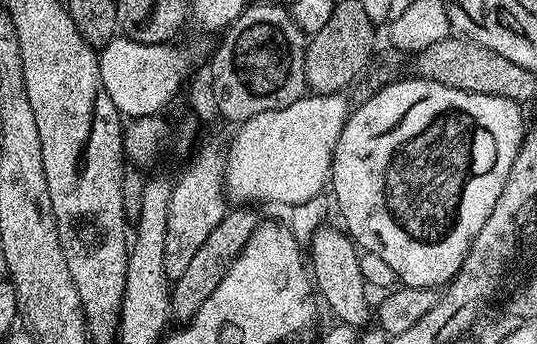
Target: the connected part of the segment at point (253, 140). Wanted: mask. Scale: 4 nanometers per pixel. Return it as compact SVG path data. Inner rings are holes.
M344 92L304 95L287 109L268 110L240 124L226 150L226 198L235 205L279 203L292 207L322 194L332 176L339 133L351 113L346 97Z

